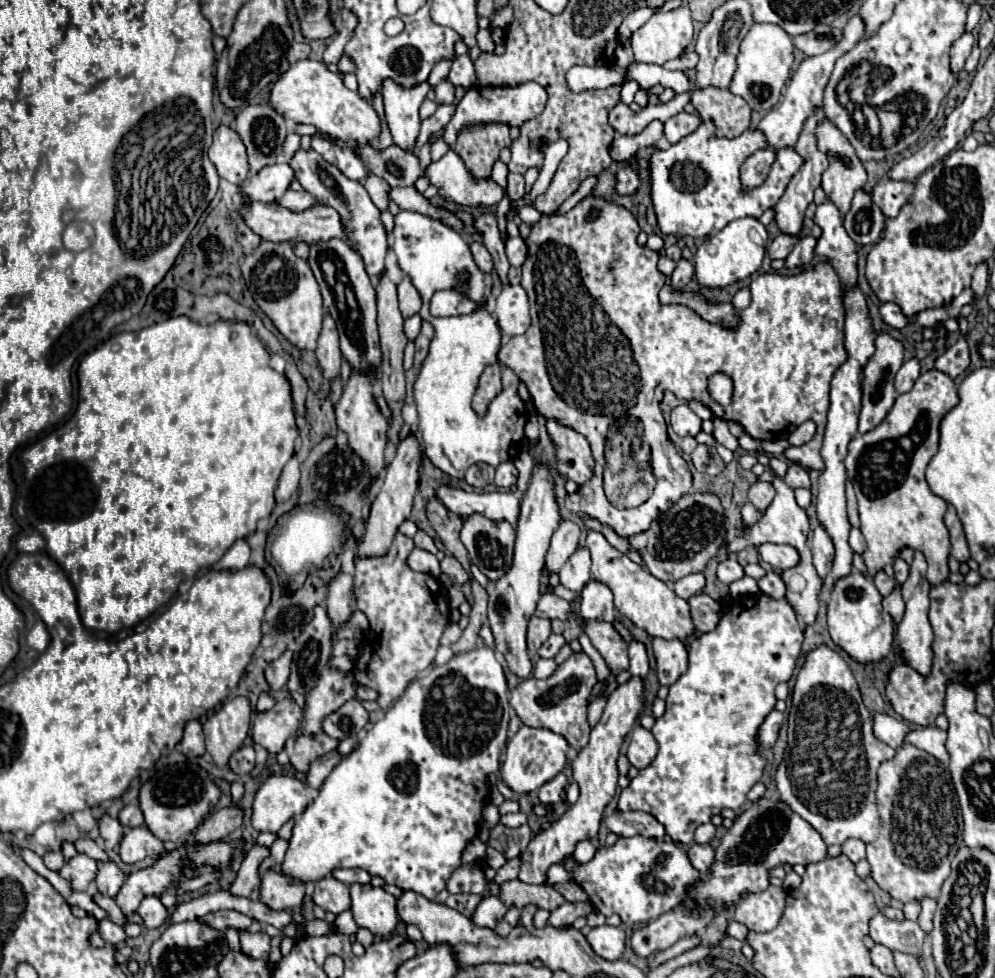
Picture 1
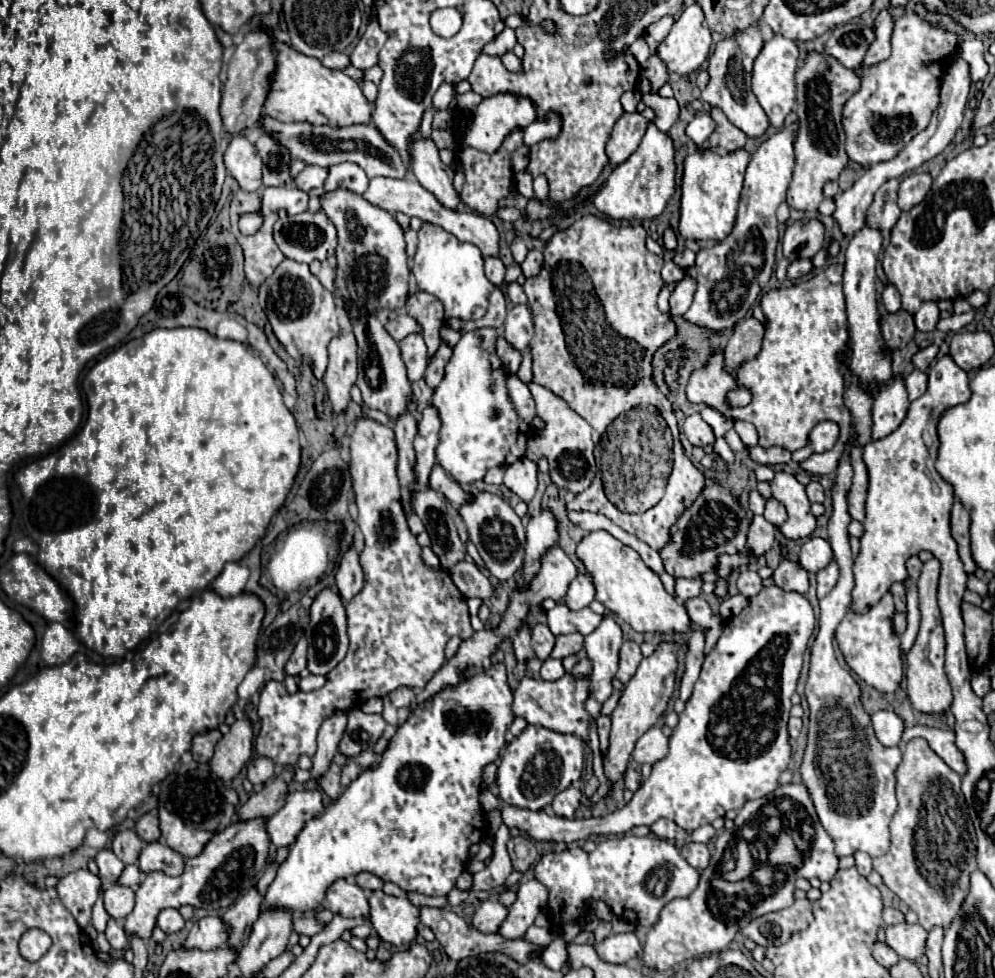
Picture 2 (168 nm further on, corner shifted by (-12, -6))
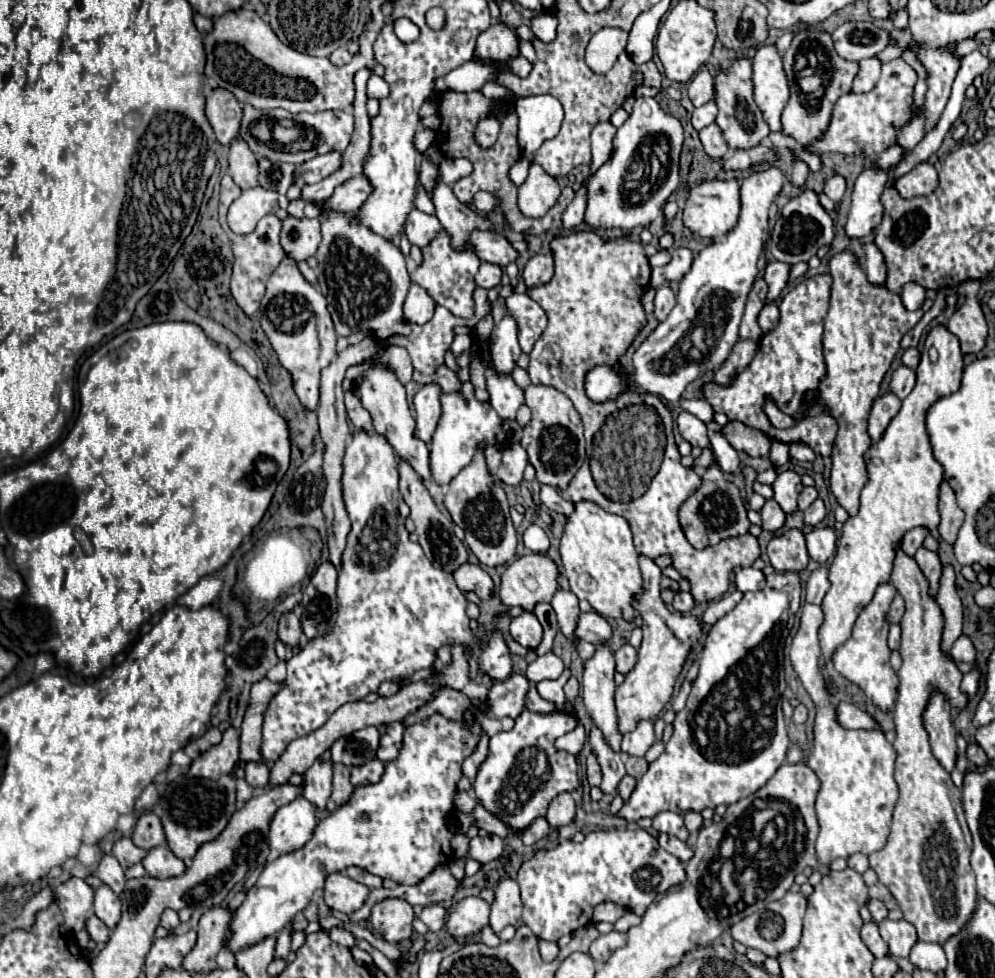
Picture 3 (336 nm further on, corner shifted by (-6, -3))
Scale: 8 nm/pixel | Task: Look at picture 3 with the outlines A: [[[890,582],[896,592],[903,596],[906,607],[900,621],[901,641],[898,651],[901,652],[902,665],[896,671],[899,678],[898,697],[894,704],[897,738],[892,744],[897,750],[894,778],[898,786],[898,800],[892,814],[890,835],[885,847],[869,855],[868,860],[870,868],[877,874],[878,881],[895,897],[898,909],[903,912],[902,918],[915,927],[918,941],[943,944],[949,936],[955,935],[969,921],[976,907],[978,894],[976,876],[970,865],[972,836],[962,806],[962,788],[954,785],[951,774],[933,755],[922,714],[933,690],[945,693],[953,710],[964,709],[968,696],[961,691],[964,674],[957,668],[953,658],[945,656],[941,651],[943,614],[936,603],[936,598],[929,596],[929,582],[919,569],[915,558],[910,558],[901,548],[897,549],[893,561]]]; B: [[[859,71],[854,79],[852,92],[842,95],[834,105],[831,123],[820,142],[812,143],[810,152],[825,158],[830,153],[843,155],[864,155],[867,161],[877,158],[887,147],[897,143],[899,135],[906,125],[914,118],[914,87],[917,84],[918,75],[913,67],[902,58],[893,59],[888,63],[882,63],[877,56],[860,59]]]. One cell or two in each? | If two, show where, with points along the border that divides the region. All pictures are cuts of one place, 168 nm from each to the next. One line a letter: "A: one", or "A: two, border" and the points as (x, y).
A: one
B: two, border (882, 63), (878, 79), (867, 92), (852, 92)

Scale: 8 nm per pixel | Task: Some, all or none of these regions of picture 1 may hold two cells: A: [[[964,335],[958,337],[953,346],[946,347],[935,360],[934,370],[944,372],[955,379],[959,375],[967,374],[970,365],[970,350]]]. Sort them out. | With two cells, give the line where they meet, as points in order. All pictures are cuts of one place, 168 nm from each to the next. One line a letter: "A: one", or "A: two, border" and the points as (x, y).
A: one

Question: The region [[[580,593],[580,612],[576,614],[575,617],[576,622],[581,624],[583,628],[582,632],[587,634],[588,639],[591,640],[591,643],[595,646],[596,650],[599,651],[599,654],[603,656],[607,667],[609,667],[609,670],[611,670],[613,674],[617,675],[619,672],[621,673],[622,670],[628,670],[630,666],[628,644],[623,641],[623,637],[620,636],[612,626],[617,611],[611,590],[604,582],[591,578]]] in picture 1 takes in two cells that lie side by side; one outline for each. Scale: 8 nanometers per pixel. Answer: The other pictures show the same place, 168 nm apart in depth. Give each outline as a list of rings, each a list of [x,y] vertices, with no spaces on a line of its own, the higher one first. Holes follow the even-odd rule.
[[[591,578],[583,587],[580,600],[580,612],[576,614],[576,622],[581,624],[582,619],[605,620],[612,623],[617,611],[614,597],[607,584]]]
[[[582,619],[581,626],[582,632],[587,634],[613,674],[617,675],[622,670],[628,670],[630,666],[628,644],[613,628],[612,623],[598,619]]]

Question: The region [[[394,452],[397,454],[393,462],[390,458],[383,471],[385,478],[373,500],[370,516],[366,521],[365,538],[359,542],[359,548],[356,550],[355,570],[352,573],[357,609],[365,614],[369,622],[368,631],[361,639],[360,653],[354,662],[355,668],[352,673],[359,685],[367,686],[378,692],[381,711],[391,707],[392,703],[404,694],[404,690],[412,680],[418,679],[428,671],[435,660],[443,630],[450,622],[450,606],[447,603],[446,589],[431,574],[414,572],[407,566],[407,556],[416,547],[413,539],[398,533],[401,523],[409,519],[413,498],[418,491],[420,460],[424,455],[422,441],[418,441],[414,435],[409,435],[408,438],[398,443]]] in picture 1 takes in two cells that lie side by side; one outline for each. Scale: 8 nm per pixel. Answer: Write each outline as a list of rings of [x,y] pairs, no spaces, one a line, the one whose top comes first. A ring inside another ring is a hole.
[[[409,435],[408,438],[398,443],[394,449],[395,458],[391,462],[387,462],[387,467],[384,469],[385,478],[375,500],[371,506],[370,516],[366,521],[366,531],[363,540],[359,542],[359,548],[356,550],[356,559],[364,557],[382,557],[388,554],[391,548],[393,539],[398,534],[399,526],[402,522],[409,519],[412,511],[415,494],[418,491],[418,480],[420,480],[420,460],[424,455],[422,441],[418,441],[414,435]]]
[[[398,533],[385,556],[354,560],[355,570],[352,574],[357,609],[368,618],[369,628],[361,639],[360,653],[354,662],[355,668],[352,673],[359,685],[378,692],[381,711],[391,707],[392,703],[404,694],[412,680],[418,679],[428,671],[435,660],[443,630],[450,622],[450,606],[443,585],[431,574],[414,572],[407,566],[406,559],[413,548],[416,548],[413,539]]]

